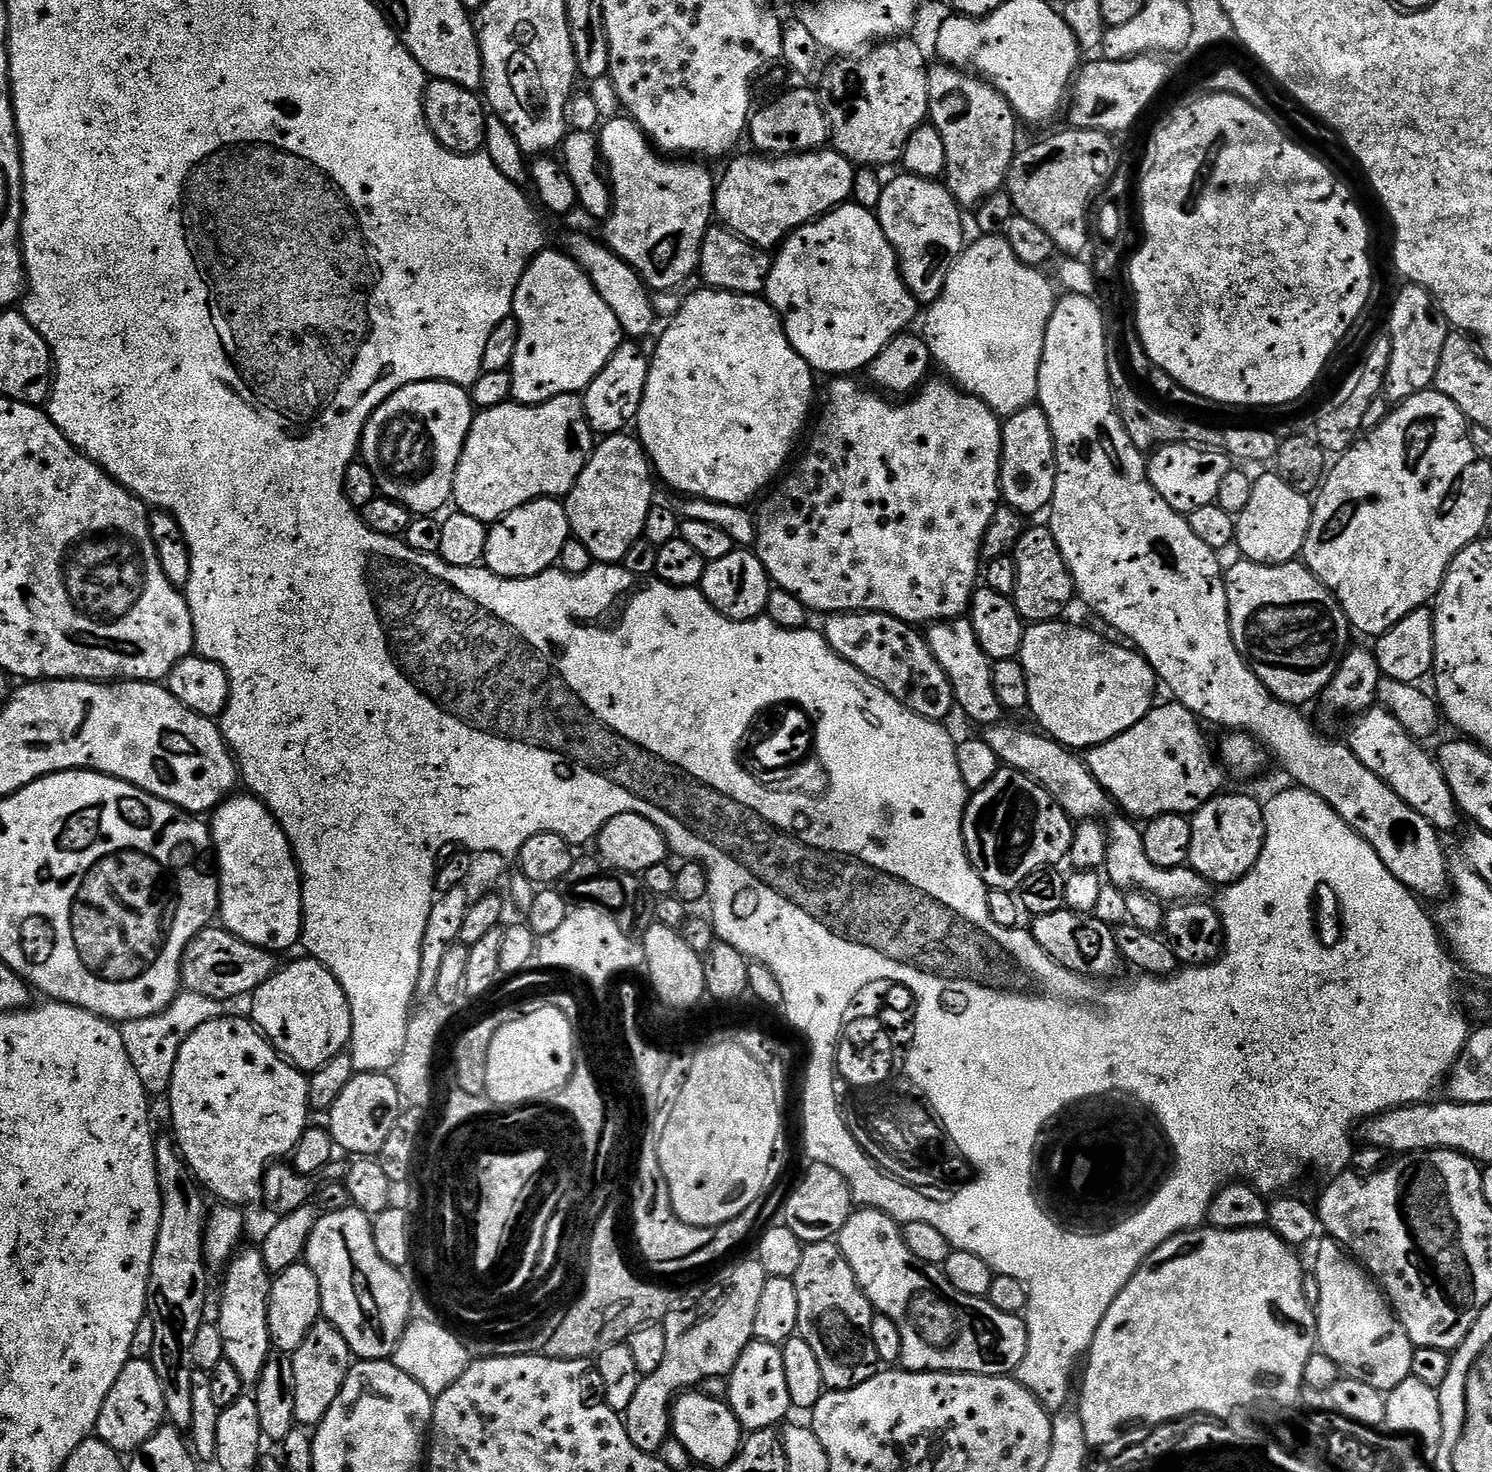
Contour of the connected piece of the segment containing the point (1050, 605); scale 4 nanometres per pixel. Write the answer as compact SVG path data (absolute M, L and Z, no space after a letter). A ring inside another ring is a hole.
M1025 527L1024 533L1018 538L1014 549L1016 562L1016 585L1011 599L1014 601L1018 614L1025 622L1043 624L1045 620L1054 620L1063 617L1064 607L1074 600L1072 587L1072 575L1062 558L1062 550L1058 550L1058 542L1054 542L1054 534L1051 527L1032 528Z

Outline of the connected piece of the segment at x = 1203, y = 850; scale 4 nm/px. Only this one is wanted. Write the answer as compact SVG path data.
M1218 794L1206 801L1196 812L1191 813L1192 833L1190 834L1190 854L1188 864L1200 875L1201 881L1219 886L1227 886L1242 879L1258 862L1258 854L1264 845L1264 804L1252 796L1224 796Z

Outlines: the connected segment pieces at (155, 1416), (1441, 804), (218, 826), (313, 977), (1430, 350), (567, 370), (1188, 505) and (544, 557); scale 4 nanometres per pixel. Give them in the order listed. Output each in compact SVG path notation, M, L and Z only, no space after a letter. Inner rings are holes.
M130 1359L126 1366L122 1366L122 1374L118 1374L114 1390L110 1390L110 1394L106 1394L106 1402L102 1402L102 1414L98 1414L95 1435L116 1452L132 1454L161 1428L165 1420L162 1382L158 1382L151 1359Z
M1373 706L1368 711L1359 713L1353 720L1356 721L1348 732L1346 743L1358 762L1362 762L1366 770L1378 774L1378 778L1382 778L1382 782L1386 782L1386 786L1390 786L1390 790L1394 790L1394 794L1406 802L1406 806L1418 810L1418 814L1422 814L1422 818L1426 818L1426 822L1430 822L1430 826L1434 826L1437 832L1447 834L1454 831L1462 816L1440 768L1439 759L1433 753L1431 756L1420 745L1423 743L1411 736L1384 708Z
M240 795L227 797L210 816L214 860L220 878L218 916L223 927L240 940L281 954L301 943L304 903L300 893L300 869L279 820L274 819L270 809L255 796Z
M311 958L281 967L250 997L250 1019L272 1047L301 1072L319 1072L349 1047L352 1038L350 1002L334 974Z
M1409 283L1396 296L1392 313L1388 316L1386 334L1392 343L1390 366L1386 370L1383 395L1389 401L1399 402L1419 392L1429 391L1436 383L1438 362L1442 358L1442 346L1450 335L1450 325L1440 311L1435 299L1426 289Z
M564 250L539 252L528 263L528 269L522 274L518 290L514 294L512 316L520 327L518 350L514 350L510 369L512 400L518 404L544 404L559 396L583 393L626 340L618 318L614 318L614 310L610 310L610 306L602 302L602 294L598 294L588 275Z
M1165 444L1155 449L1148 460L1148 481L1166 498L1176 512L1187 514L1198 510L1198 506L1216 503L1218 485L1226 478L1230 467L1229 457L1219 450L1183 444Z
M559 499L531 500L489 527L483 567L507 580L525 580L537 576L549 571L559 561L562 546L566 546L570 533L567 510Z

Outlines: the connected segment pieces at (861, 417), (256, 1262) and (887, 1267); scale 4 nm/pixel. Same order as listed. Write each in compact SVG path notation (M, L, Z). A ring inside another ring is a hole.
M836 378L831 383L828 388L828 401L824 404L824 413L821 414L820 421L817 422L816 429L808 440L808 449L805 450L804 457L797 462L796 469L792 473L789 471L763 497L764 505L754 512L756 522L754 551L762 566L766 566L768 579L775 587L784 588L798 597L813 613L881 612L905 620L907 624L913 626L927 626L935 624L938 620L955 620L963 617L968 611L969 604L972 603L972 594L978 587L978 573L982 568L980 543L984 540L986 530L990 526L990 518L994 518L998 501L1001 499L1001 417L978 397L968 395L951 383L943 384L935 378L929 379L919 391L903 402L893 402L875 391L867 392L856 378Z
M255 1247L246 1248L237 1251L223 1273L225 1276L224 1285L220 1288L218 1327L222 1334L224 1359L230 1362L230 1366L234 1366L234 1370L238 1370L238 1378L242 1378L246 1386L254 1386L260 1381L262 1366L266 1366L273 1351L268 1329L268 1295L272 1289L273 1277L264 1264L260 1251Z
M857 1207L842 1226L838 1243L850 1270L860 1283L860 1289L879 1315L890 1318L902 1334L903 1367L910 1372L969 1372L975 1376L1012 1376L1026 1358L1028 1326L1023 1315L1002 1314L983 1296L962 1294L950 1286L943 1267L927 1264L910 1254L901 1225L877 1208Z

